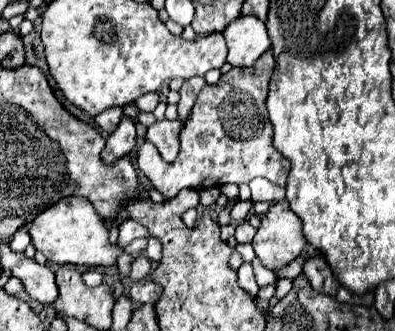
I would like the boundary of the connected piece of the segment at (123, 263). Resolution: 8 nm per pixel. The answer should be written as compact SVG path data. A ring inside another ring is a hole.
M123 252L123 254L119 256L119 260L117 260L117 268L119 268L119 276L121 276L121 280L129 278L133 260L135 260L135 256L133 256L133 254L127 254L127 252Z

